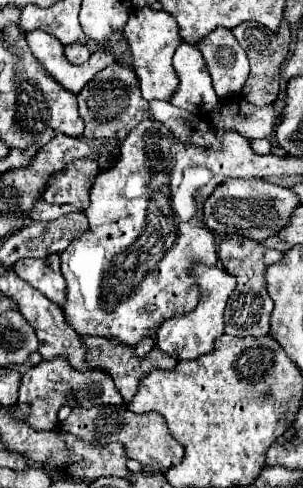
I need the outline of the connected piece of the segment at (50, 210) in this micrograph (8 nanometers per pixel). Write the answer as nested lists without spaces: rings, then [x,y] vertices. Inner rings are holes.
[[[38,199],[28,217],[32,221],[54,221],[66,213],[84,213],[84,209],[78,209],[74,205],[46,205],[46,201]]]

